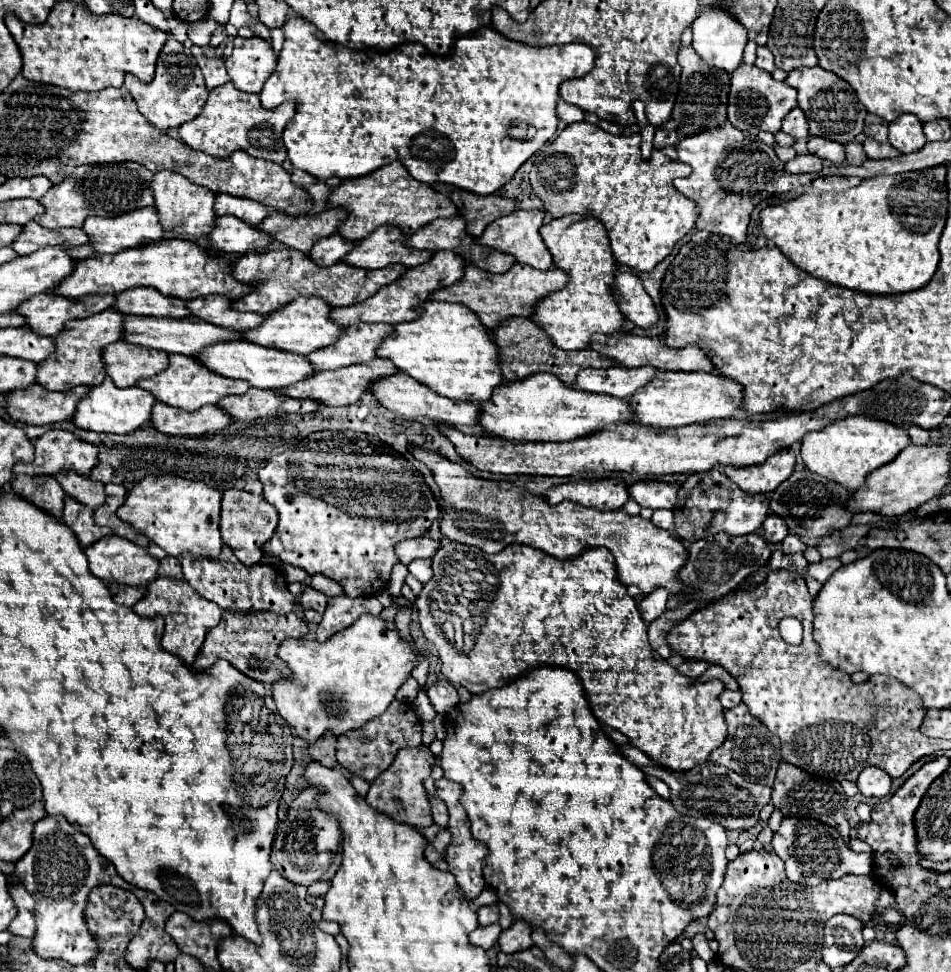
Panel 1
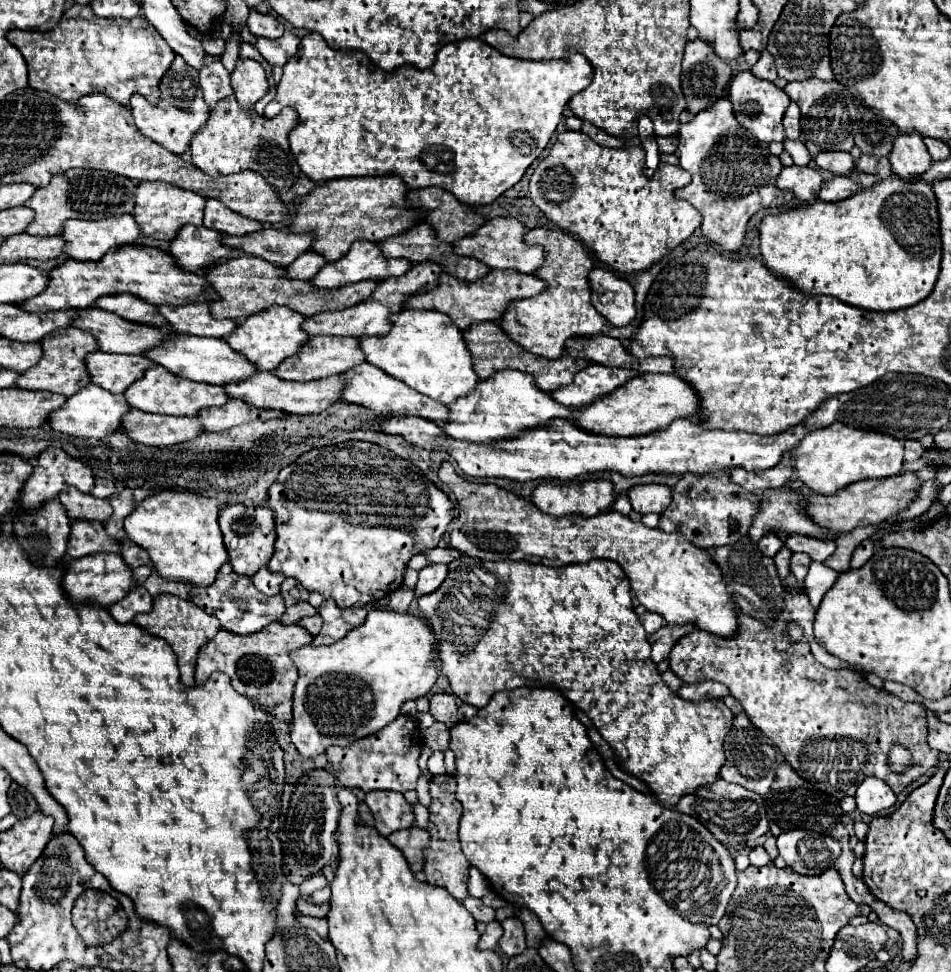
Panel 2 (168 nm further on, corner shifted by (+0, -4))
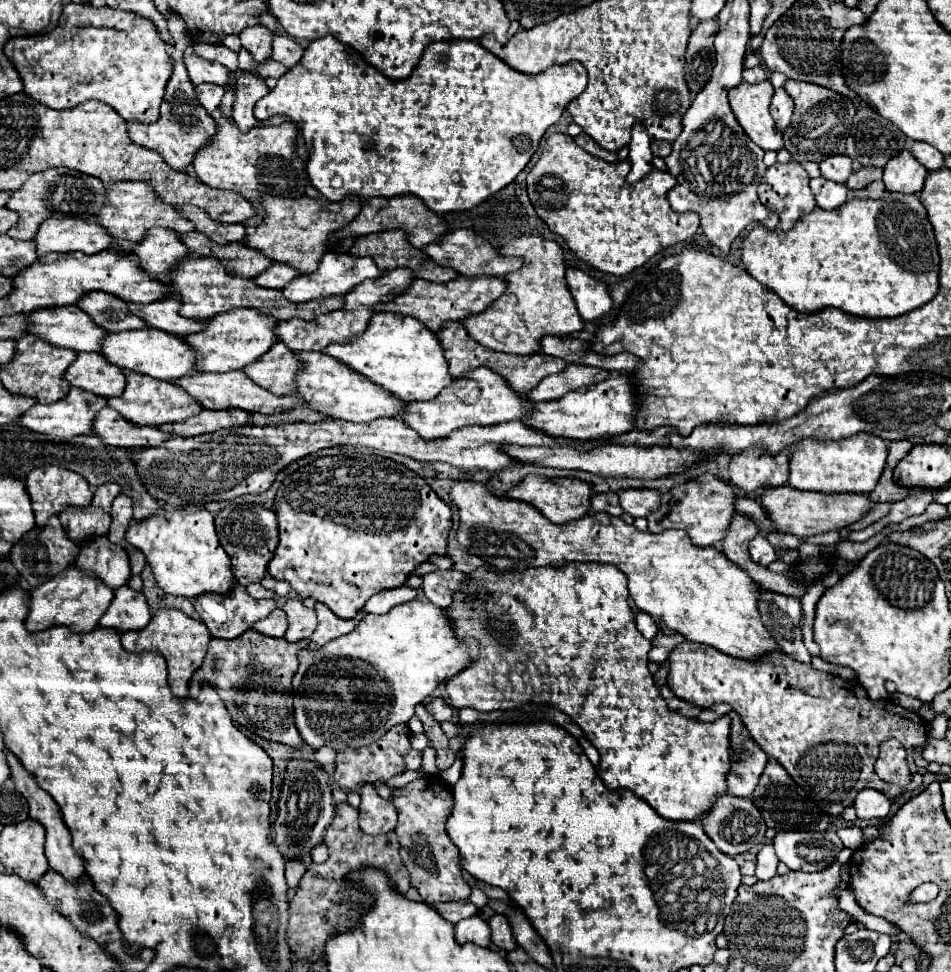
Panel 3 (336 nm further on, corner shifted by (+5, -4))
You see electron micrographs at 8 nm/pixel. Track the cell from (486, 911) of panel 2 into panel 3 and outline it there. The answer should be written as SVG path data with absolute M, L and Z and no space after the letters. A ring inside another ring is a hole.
M452 901L452 903L434 903L432 909L438 911L438 915L442 915L448 923L456 925L458 921L472 917L478 913L478 909L470 903L470 901Z

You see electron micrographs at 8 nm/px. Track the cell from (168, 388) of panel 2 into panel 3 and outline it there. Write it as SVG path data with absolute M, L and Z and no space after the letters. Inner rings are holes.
M124 371L124 375L126 375L124 393L120 397L108 399L108 405L112 409L116 409L130 423L158 427L162 423L180 423L180 421L184 421L188 417L194 417L202 411L202 407L194 399L190 399L190 395L186 395L186 391L182 391L180 387L176 387L168 381L150 379L146 375L134 373L134 371Z

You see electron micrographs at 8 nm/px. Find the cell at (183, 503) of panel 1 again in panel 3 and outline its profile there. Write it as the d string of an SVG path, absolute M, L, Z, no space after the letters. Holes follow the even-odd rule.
M174 509L162 515L152 515L140 523L134 521L126 533L126 541L144 553L154 571L158 587L162 587L168 595L188 599L204 593L224 595L236 585L230 571L230 557L222 549L214 531L214 515L204 509Z

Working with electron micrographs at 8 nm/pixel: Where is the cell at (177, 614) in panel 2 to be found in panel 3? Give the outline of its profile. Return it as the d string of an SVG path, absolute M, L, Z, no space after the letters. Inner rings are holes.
M160 609L154 613L148 627L144 627L142 631L128 631L126 635L122 635L122 647L128 653L152 651L152 653L162 655L168 665L170 691L176 697L188 697L188 681L192 679L194 671L202 665L210 639L212 639L212 635L202 621L194 621L178 609Z

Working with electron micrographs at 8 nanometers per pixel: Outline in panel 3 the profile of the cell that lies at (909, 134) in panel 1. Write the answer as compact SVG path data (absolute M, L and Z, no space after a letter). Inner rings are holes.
M902 151L902 155L890 159L890 163L884 169L884 183L888 191L896 193L920 193L924 187L924 179L928 175L928 169L922 167L910 151Z

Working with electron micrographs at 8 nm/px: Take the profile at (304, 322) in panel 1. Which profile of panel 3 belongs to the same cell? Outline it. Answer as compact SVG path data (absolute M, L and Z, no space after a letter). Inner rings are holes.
M234 309L222 315L214 315L210 321L206 321L206 327L202 331L186 335L184 341L196 351L198 371L226 373L226 371L242 369L254 363L254 359L260 359L276 341L274 337L276 323L278 323L276 319L262 315L256 309Z

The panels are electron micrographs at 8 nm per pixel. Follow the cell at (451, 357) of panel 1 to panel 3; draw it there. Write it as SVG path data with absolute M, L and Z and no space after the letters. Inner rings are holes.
M374 313L370 327L366 327L358 339L350 339L350 343L330 343L330 347L326 347L326 355L348 365L368 377L374 385L408 403L434 399L452 383L440 341L430 329L408 315Z

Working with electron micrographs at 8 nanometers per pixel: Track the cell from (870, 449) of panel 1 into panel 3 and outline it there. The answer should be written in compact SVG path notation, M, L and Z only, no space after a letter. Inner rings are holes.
M858 433L840 441L802 439L790 457L788 485L800 491L820 493L870 493L886 465L888 443L878 435Z

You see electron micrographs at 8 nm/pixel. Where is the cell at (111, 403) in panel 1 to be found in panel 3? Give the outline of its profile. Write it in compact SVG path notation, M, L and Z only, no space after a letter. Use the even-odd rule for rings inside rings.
M70 389L68 395L56 403L50 403L50 405L40 405L36 403L34 407L30 407L22 417L20 417L20 425L34 431L34 433L42 433L42 435L52 435L52 437L58 437L58 439L70 439L70 437L76 437L76 435L84 435L84 433L90 433L92 431L92 421L94 421L94 415L106 407L106 399L98 397L98 395L92 395L88 391L82 391L82 389Z

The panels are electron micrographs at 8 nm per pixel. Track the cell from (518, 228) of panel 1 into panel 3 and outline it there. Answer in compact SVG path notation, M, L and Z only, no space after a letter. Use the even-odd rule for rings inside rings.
M468 229L450 231L444 237L436 239L434 243L426 245L422 251L426 255L430 255L430 259L434 259L434 263L438 263L440 267L450 267L458 275L464 275L464 277L478 277L478 275L504 277L506 273L518 271L522 267L522 259L518 259L518 257L500 257L496 253L496 249L486 239L482 239L480 235L476 235L474 231L468 231Z

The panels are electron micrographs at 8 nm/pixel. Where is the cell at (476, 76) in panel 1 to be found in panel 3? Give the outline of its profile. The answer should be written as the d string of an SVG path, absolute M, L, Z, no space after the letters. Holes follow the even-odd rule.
M322 37L322 39L312 41L306 47L306 53L300 59L300 63L294 65L286 75L282 75L278 79L278 85L266 97L262 97L256 103L254 115L260 121L266 121L266 119L270 119L274 115L284 115L290 121L300 125L300 129L304 133L306 147L308 147L308 163L306 163L308 177L310 177L312 185L328 201L342 201L346 197L358 197L360 201L368 201L372 197L416 195L426 203L426 207L430 207L430 211L434 211L438 215L444 215L444 213L452 213L452 211L472 209L472 207L480 205L484 199L488 199L490 195L494 195L500 189L504 189L506 185L510 185L516 179L516 175L526 167L526 163L530 161L534 151L538 149L538 143L540 143L544 131L550 125L554 125L560 119L566 105L586 89L586 81L588 81L586 69L578 61L572 61L572 63L566 63L566 65L552 65L544 73L532 77L532 75L524 75L520 71L510 69L506 63L500 63L498 57L494 57L490 51L486 51L478 41L466 41L466 39L430 43L430 47L426 47L426 53L422 55L420 63L412 71L412 75L408 79L396 81L396 79L384 77L380 71L376 71L372 65L368 65L362 59L362 55L358 55L358 51L354 51L352 47L346 47L344 43L338 43L334 37Z

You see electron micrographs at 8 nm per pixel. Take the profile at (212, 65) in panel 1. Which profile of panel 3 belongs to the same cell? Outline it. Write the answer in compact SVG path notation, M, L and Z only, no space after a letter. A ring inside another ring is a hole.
M200 83L200 85L196 85L194 89L196 89L196 97L198 97L200 105L202 105L208 113L212 113L212 111L220 105L220 101L222 101L222 97L224 97L224 93L226 93L226 91L222 91L222 87L210 85L210 83Z

